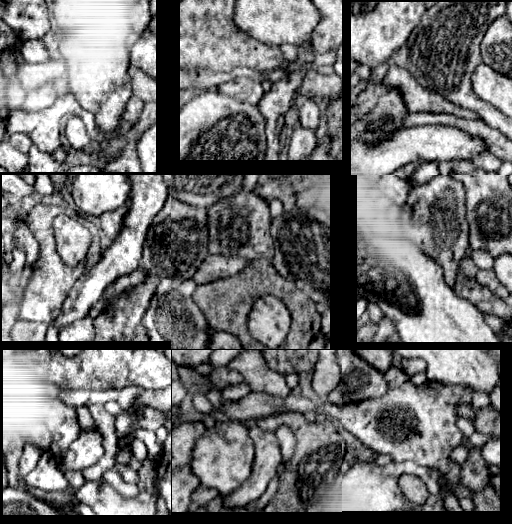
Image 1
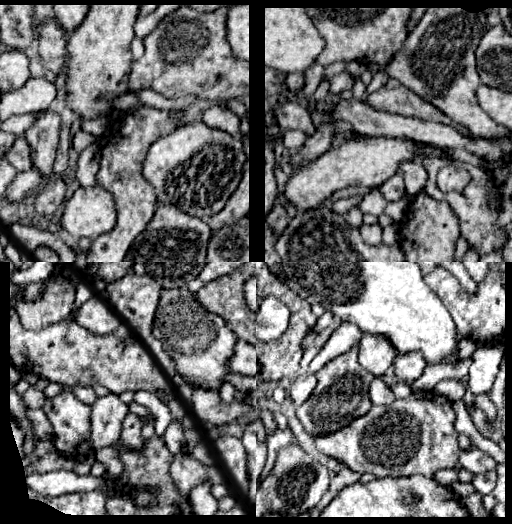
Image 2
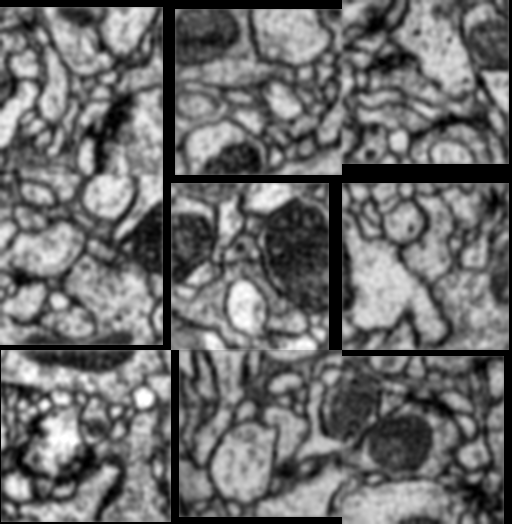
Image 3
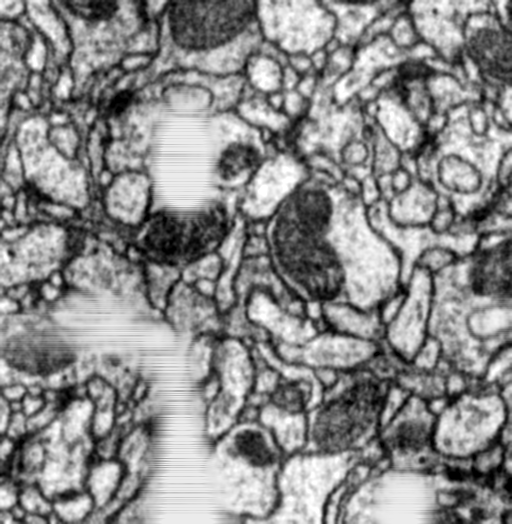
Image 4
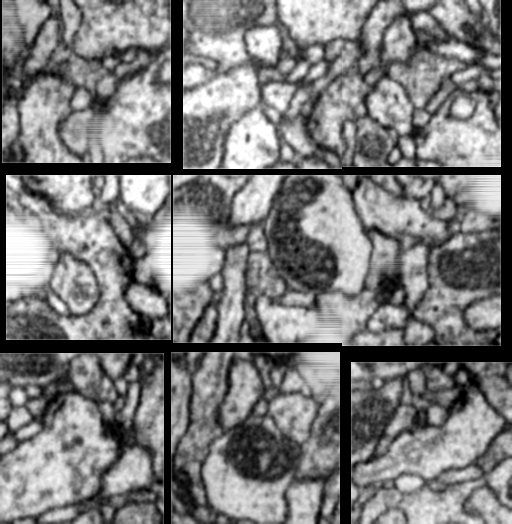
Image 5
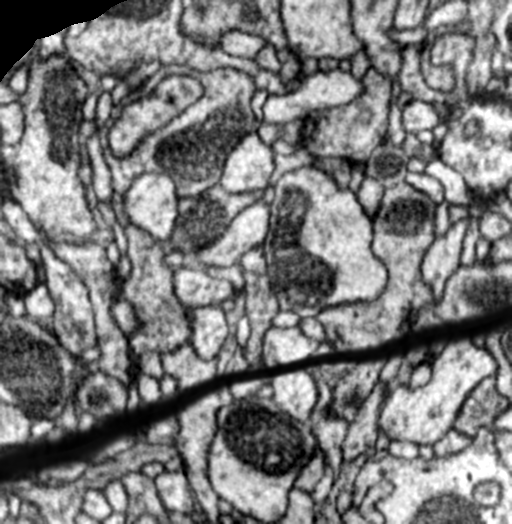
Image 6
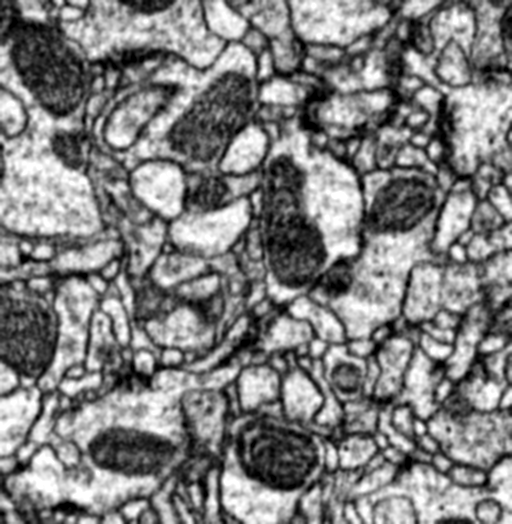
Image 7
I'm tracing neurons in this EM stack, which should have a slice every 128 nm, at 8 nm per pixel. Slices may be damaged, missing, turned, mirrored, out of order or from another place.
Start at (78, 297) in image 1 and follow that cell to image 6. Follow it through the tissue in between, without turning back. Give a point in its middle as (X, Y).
(191, 149)

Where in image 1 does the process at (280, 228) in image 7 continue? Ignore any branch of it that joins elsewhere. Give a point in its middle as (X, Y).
(410, 287)

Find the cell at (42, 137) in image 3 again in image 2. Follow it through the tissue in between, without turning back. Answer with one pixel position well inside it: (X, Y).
(23, 161)

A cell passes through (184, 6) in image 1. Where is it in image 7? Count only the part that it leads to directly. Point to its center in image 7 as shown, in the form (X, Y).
(265, 8)

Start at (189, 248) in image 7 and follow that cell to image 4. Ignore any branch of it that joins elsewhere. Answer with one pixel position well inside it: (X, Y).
(279, 176)

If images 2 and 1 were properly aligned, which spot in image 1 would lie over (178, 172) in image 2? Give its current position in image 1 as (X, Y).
(206, 143)

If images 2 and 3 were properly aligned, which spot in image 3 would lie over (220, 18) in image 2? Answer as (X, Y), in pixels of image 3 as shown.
(236, 18)

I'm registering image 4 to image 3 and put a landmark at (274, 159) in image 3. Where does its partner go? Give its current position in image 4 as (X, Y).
(270, 151)

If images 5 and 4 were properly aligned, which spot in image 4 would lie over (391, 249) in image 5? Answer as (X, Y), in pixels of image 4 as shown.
(402, 253)

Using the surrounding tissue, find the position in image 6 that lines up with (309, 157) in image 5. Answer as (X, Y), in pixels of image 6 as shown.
(301, 177)

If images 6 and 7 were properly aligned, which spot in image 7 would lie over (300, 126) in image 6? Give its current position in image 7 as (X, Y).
(296, 113)

